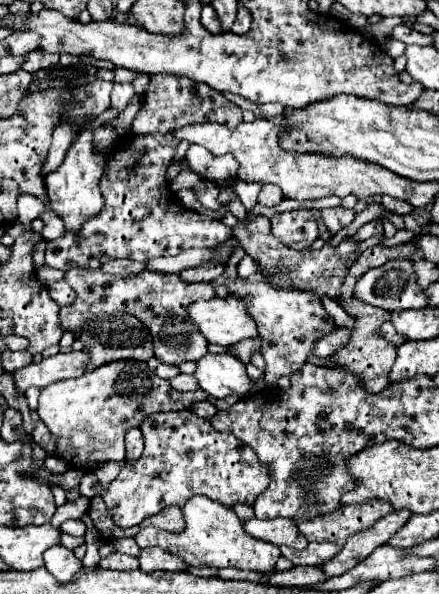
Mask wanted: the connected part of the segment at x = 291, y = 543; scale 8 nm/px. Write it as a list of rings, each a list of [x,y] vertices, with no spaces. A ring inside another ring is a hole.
[[[253,518],[253,520],[243,522],[243,526],[251,536],[255,536],[263,542],[271,542],[275,546],[289,546],[293,550],[305,550],[309,544],[293,520],[283,520],[283,518],[259,520],[259,518]]]

